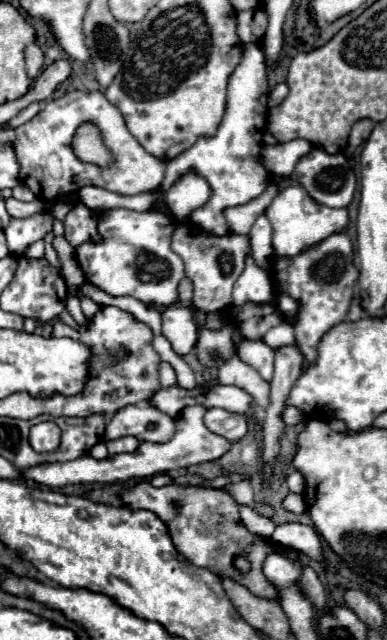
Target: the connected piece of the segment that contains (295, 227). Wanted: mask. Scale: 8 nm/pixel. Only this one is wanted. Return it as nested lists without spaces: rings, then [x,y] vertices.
[[[292,184],[292,186],[280,190],[278,196],[274,198],[274,202],[268,206],[266,218],[270,220],[272,230],[274,230],[276,256],[296,256],[296,254],[320,244],[322,240],[326,240],[328,236],[332,236],[336,232],[346,232],[346,228],[348,228],[348,210],[346,208],[336,210],[336,208],[318,204],[316,200],[312,200],[308,196],[308,192],[300,184]]]

